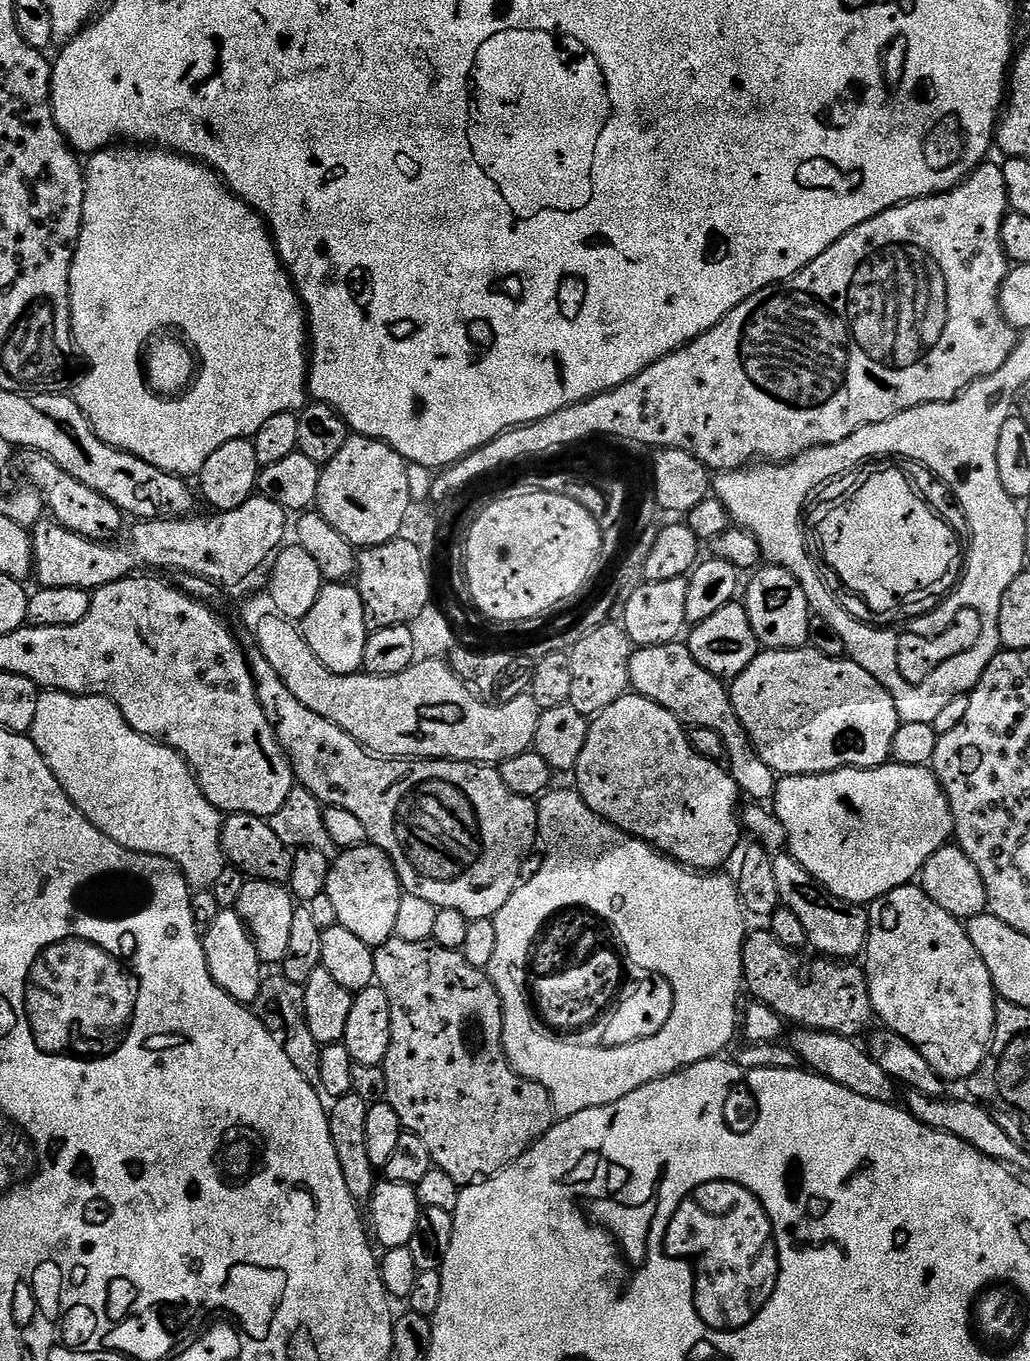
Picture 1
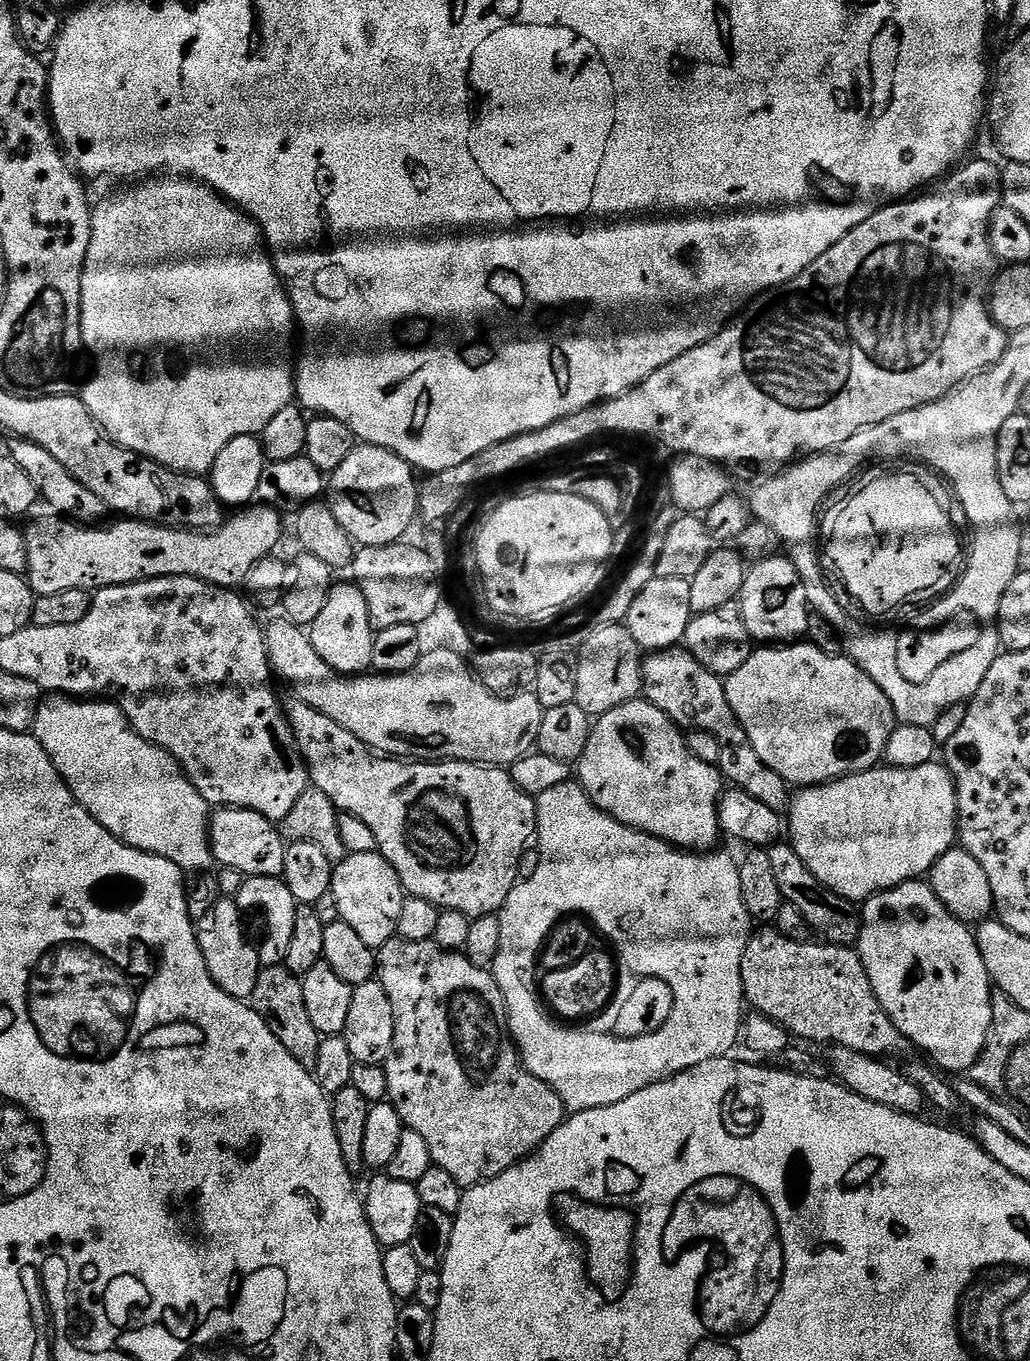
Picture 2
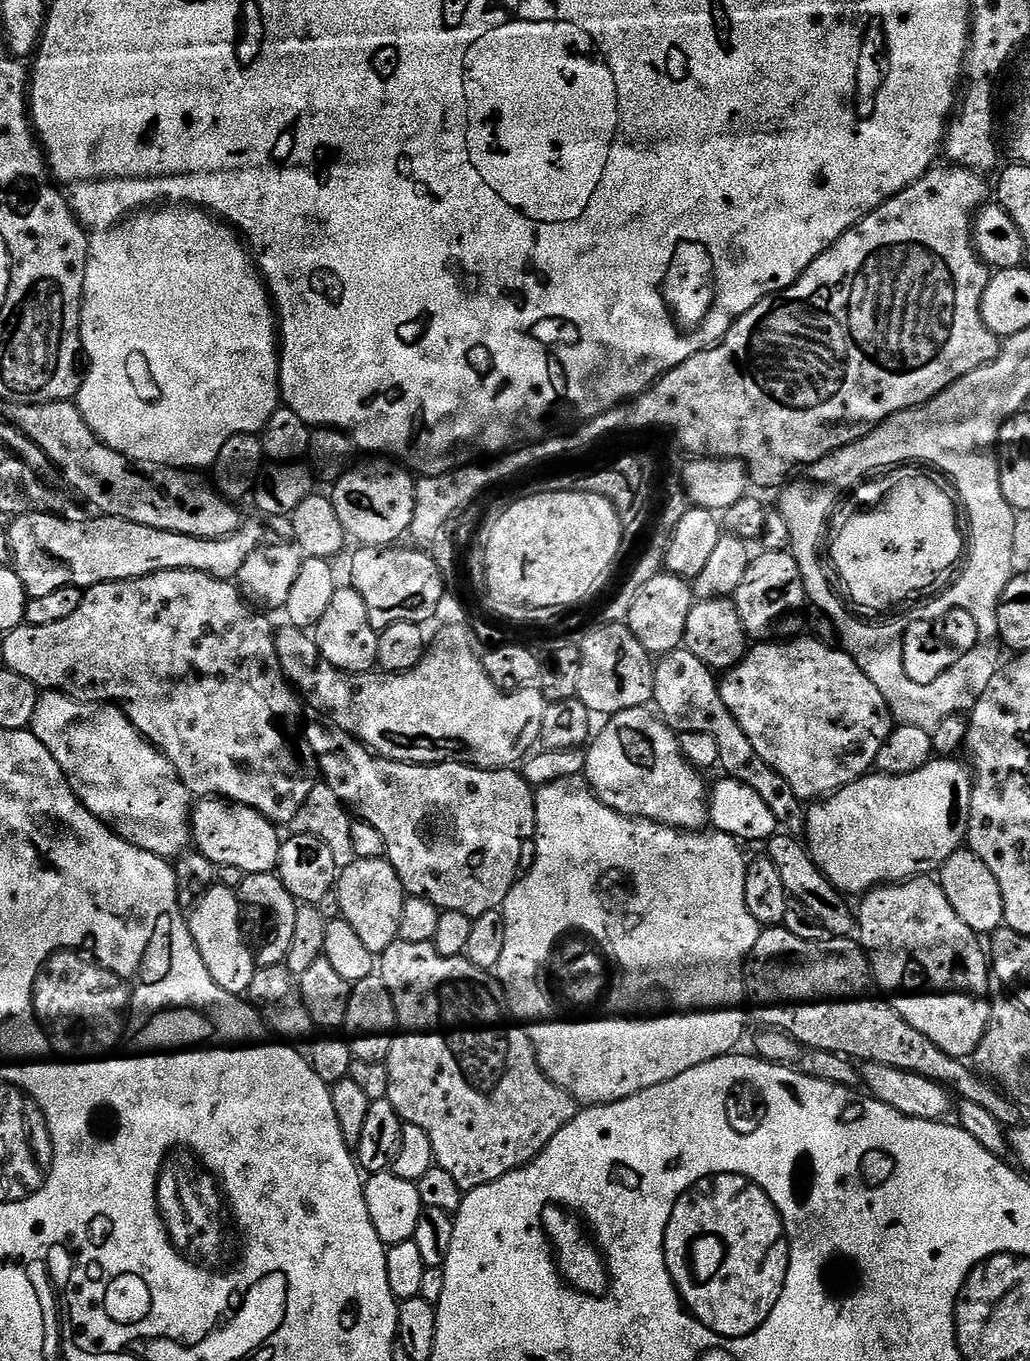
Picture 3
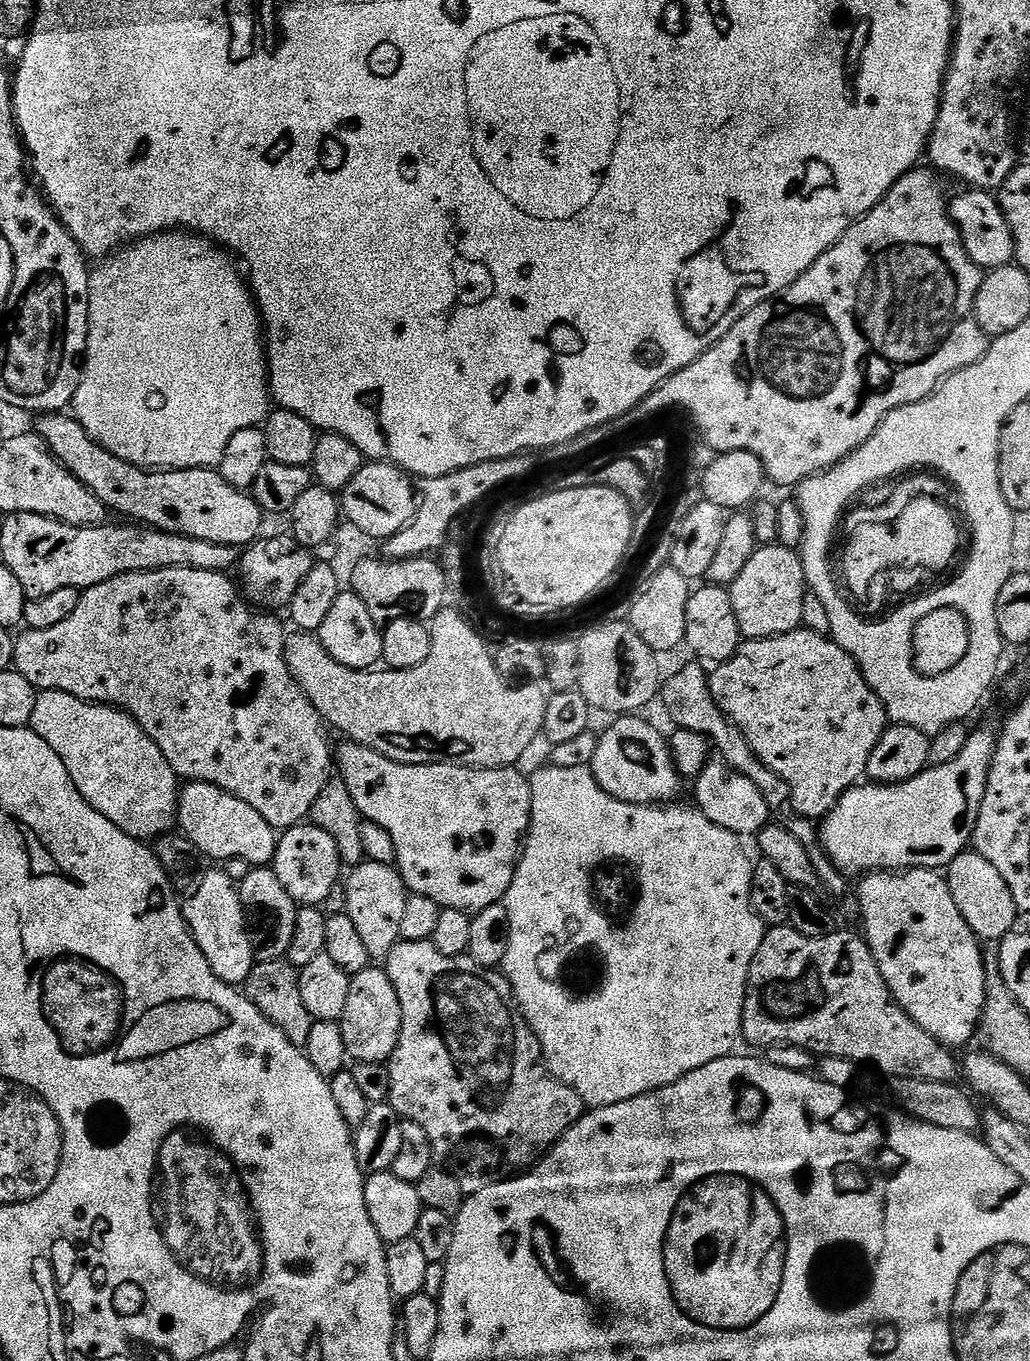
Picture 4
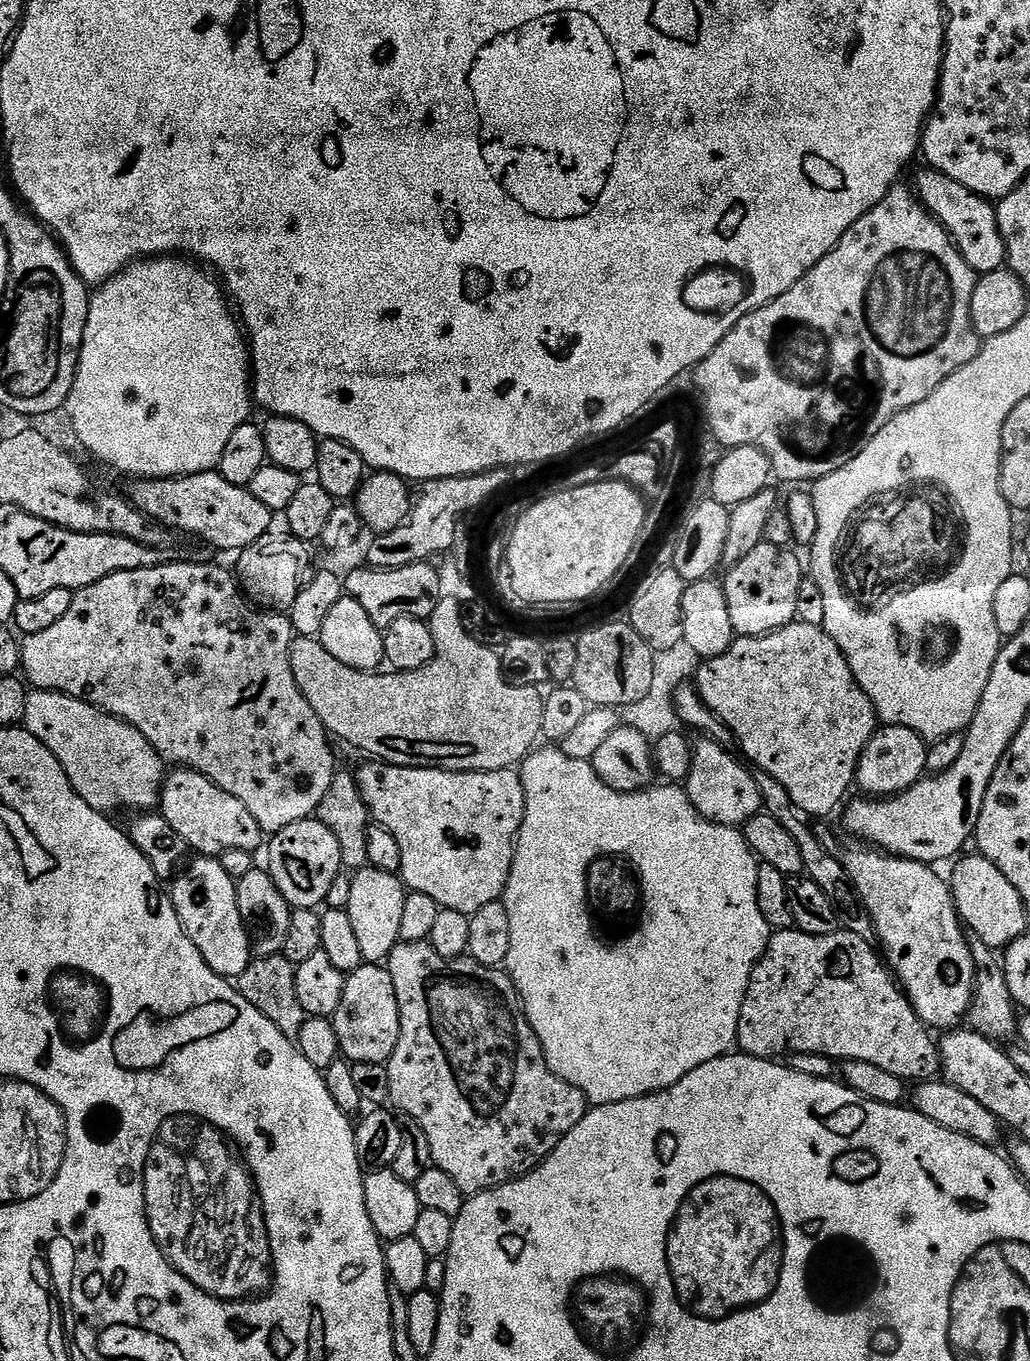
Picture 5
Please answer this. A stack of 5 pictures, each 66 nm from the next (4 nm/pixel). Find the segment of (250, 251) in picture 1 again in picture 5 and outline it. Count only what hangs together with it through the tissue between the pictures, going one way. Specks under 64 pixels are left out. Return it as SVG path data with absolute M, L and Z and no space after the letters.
M168 254L159 258L141 258L91 293L84 341L80 347L80 364L76 367L76 381L68 395L66 413L72 419L72 428L76 431L81 446L90 455L97 456L102 463L109 464L128 476L136 476L132 478L193 476L199 472L213 471L219 465L222 450L226 450L226 442L230 442L230 434L234 434L238 426L249 423L251 416L248 415L254 409L250 344L230 307L225 289L217 281L216 285L212 280L196 280L191 266L184 260L176 259L184 258L173 258Z

